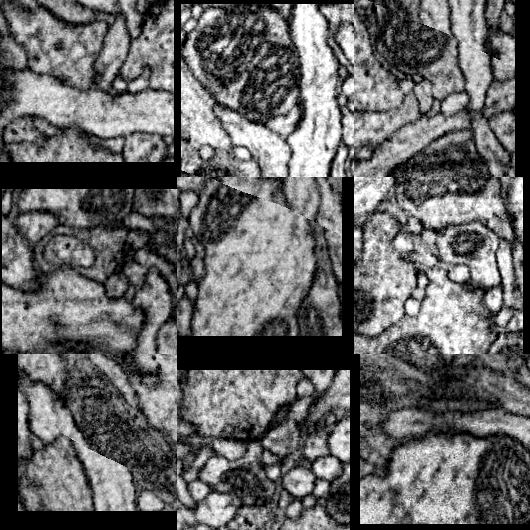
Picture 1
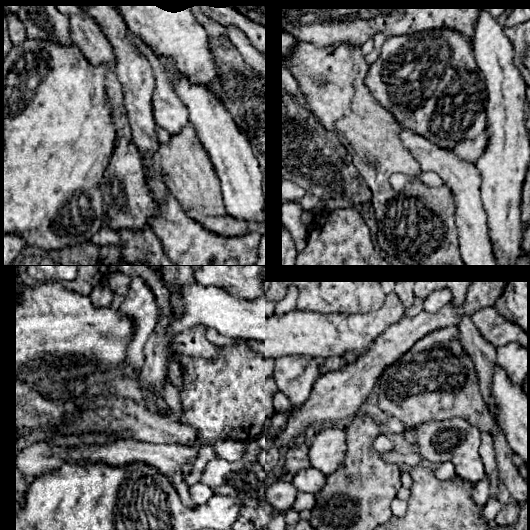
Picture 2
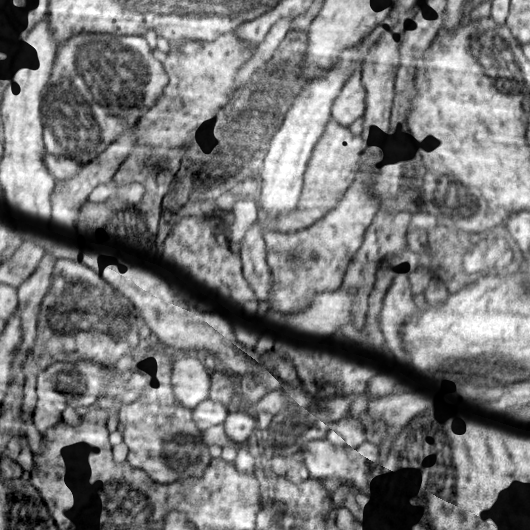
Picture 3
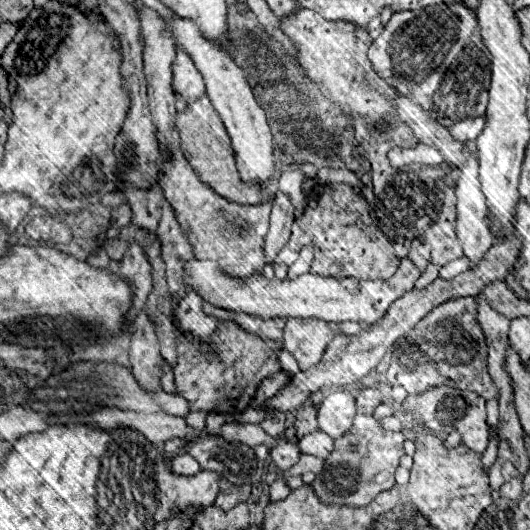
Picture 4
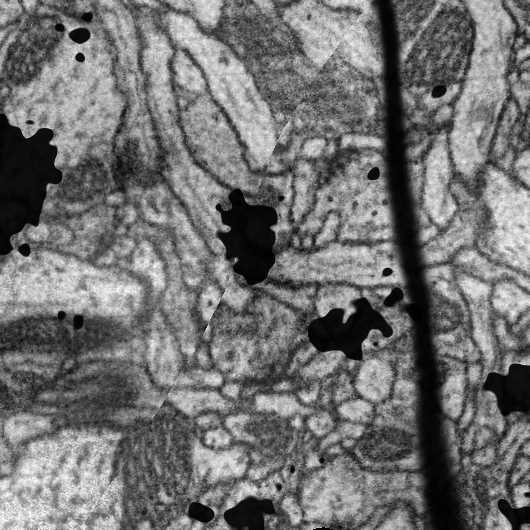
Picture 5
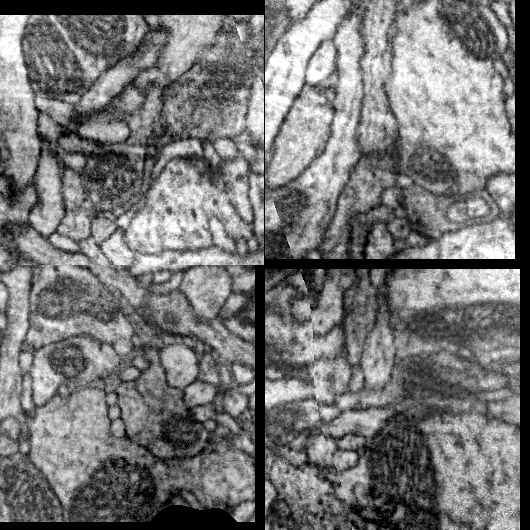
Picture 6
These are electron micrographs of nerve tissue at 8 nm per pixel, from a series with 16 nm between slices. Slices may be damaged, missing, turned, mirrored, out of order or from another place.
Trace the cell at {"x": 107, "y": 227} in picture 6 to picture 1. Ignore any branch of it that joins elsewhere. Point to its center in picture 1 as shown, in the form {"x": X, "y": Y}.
{"x": 425, "y": 97}

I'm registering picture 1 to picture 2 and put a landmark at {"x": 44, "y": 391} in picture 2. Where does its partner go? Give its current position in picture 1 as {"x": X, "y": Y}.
{"x": 412, "y": 356}

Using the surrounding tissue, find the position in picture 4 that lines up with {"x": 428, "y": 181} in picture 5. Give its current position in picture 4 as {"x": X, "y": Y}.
{"x": 462, "y": 213}

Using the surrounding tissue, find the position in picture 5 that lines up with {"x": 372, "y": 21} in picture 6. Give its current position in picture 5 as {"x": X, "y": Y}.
{"x": 131, "y": 36}

